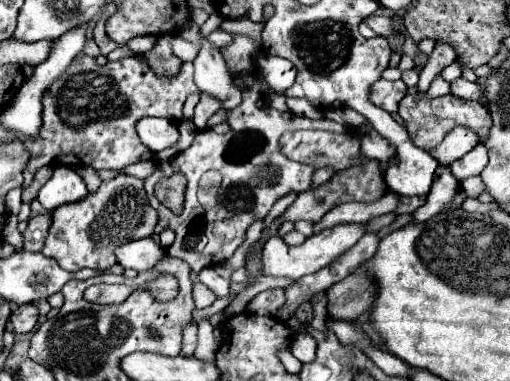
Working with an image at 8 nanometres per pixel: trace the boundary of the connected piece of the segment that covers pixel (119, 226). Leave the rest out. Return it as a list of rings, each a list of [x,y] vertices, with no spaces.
[[[121,173],[103,181],[99,189],[95,193],[87,193],[85,199],[57,207],[41,253],[53,257],[65,271],[79,271],[83,267],[109,269],[117,265],[115,249],[129,241],[149,237],[155,223],[157,211],[147,201],[143,179]]]

